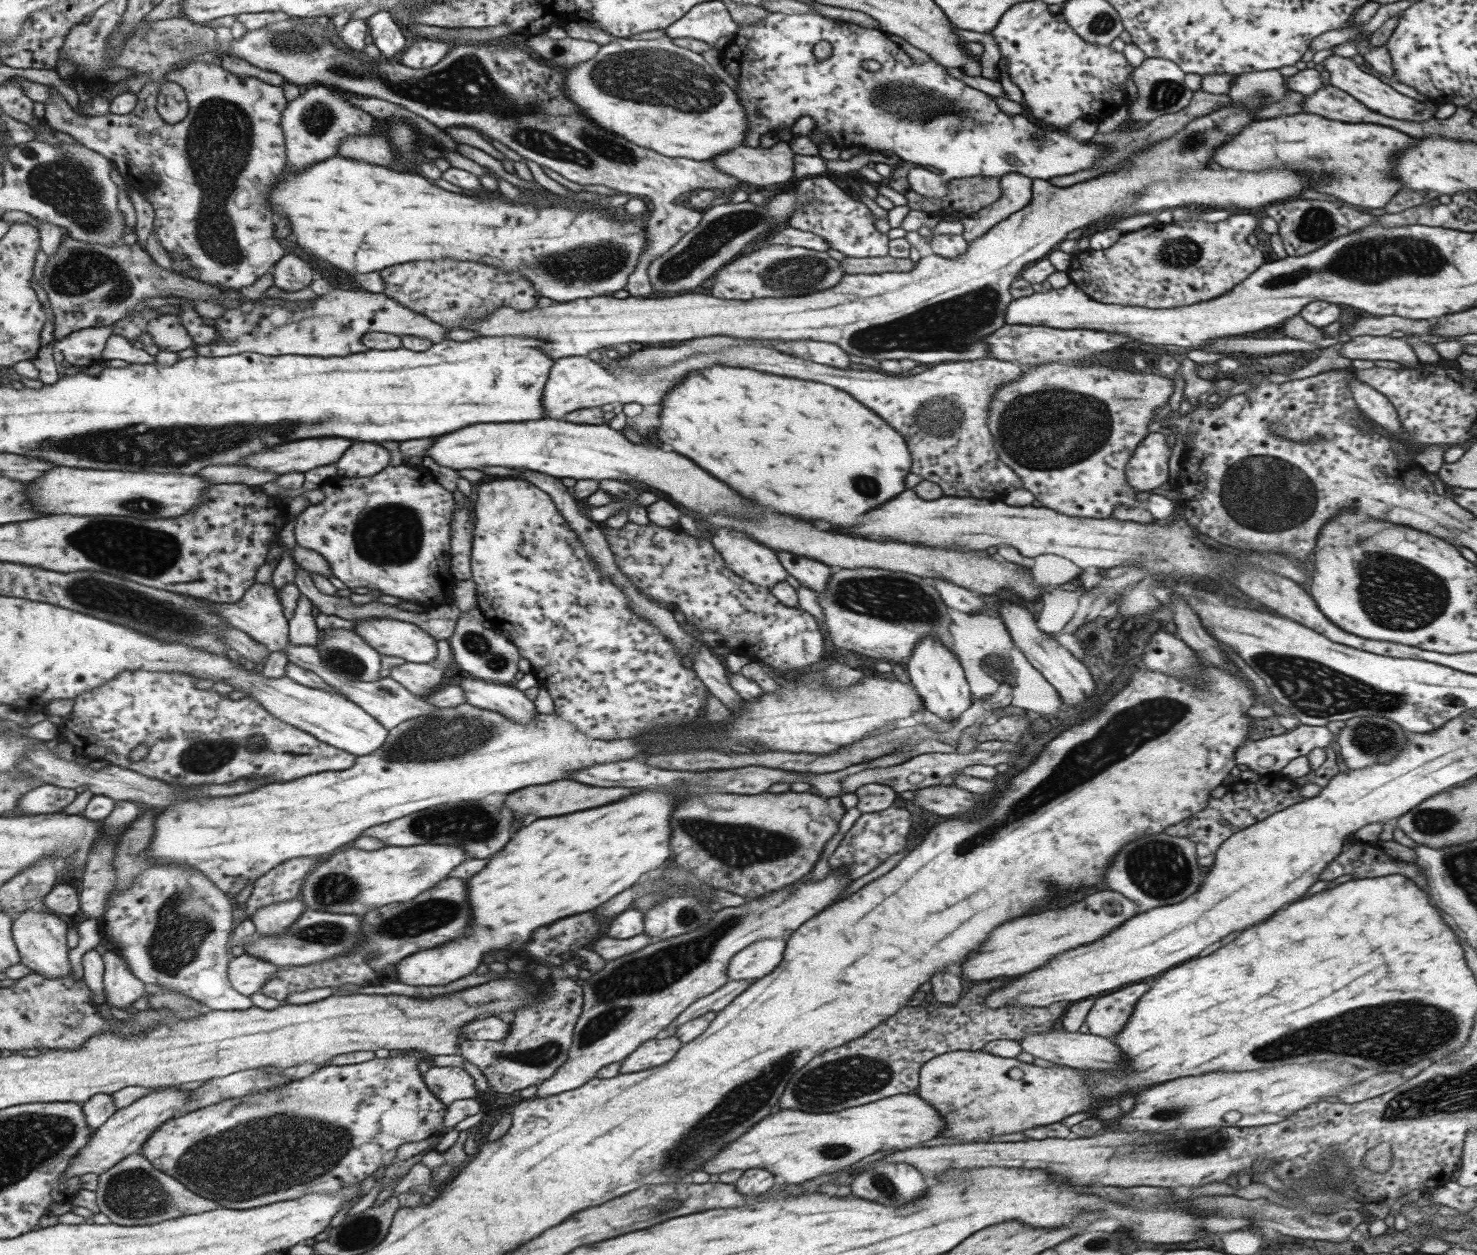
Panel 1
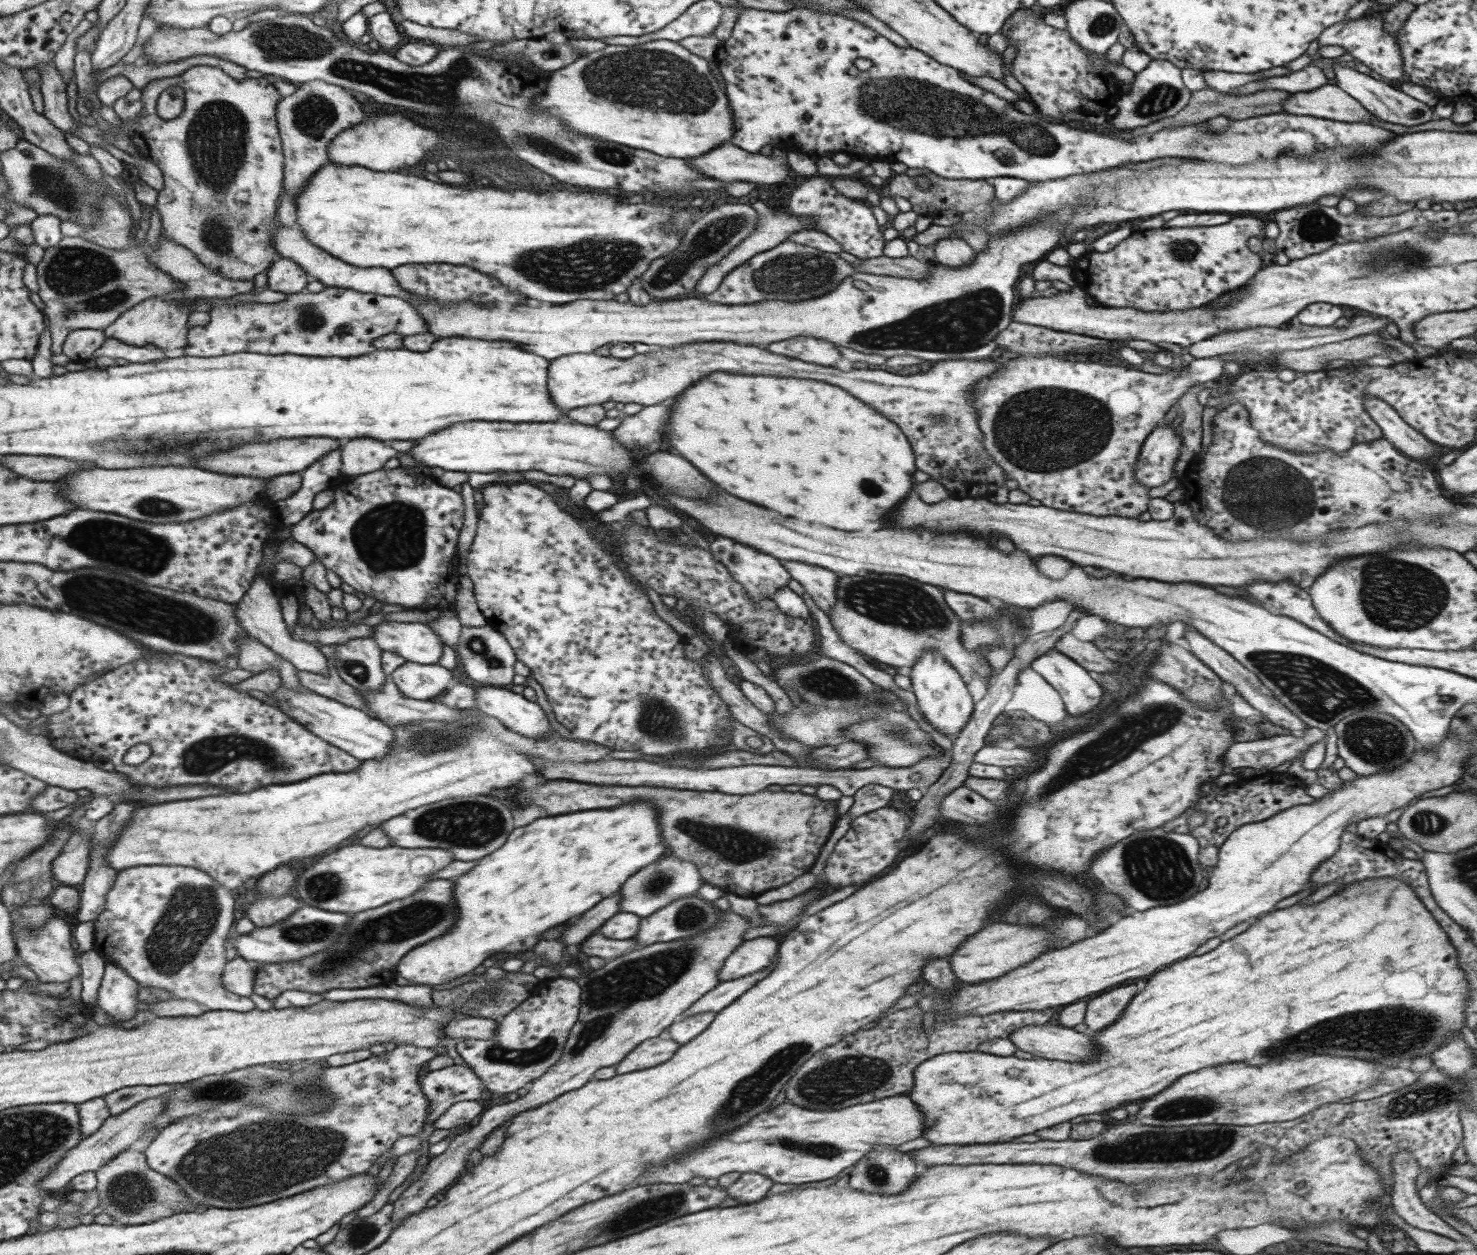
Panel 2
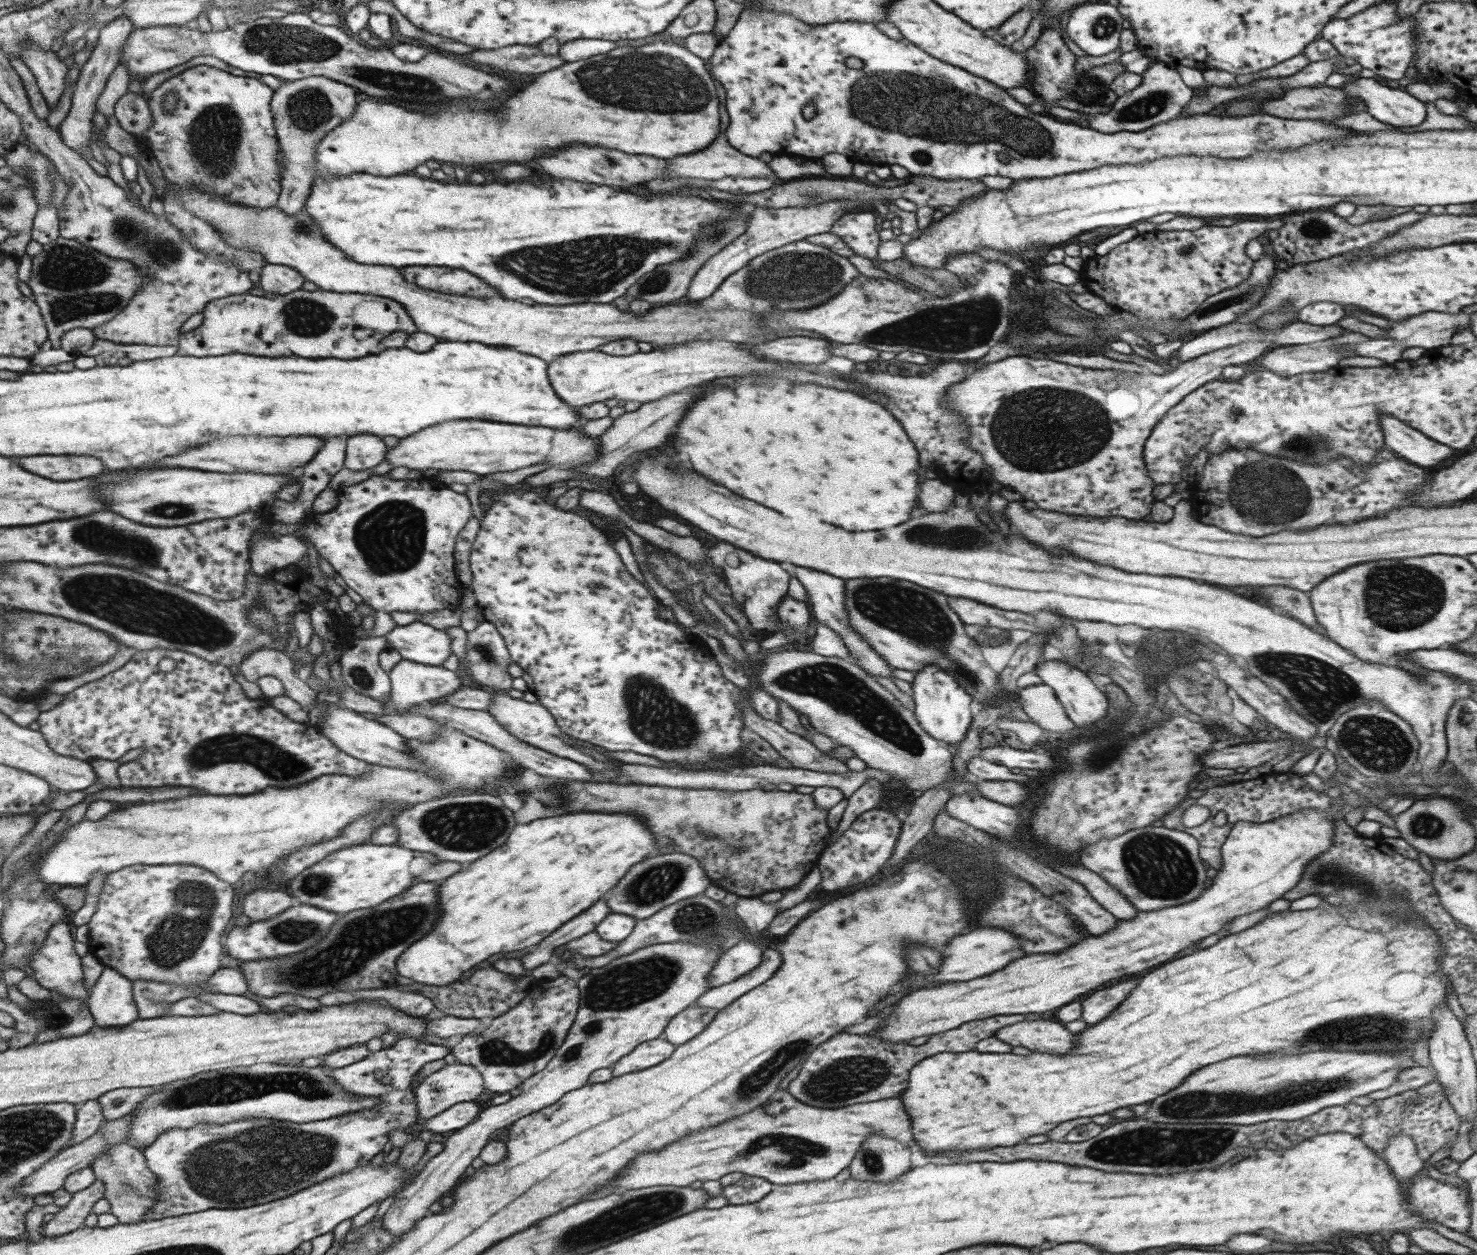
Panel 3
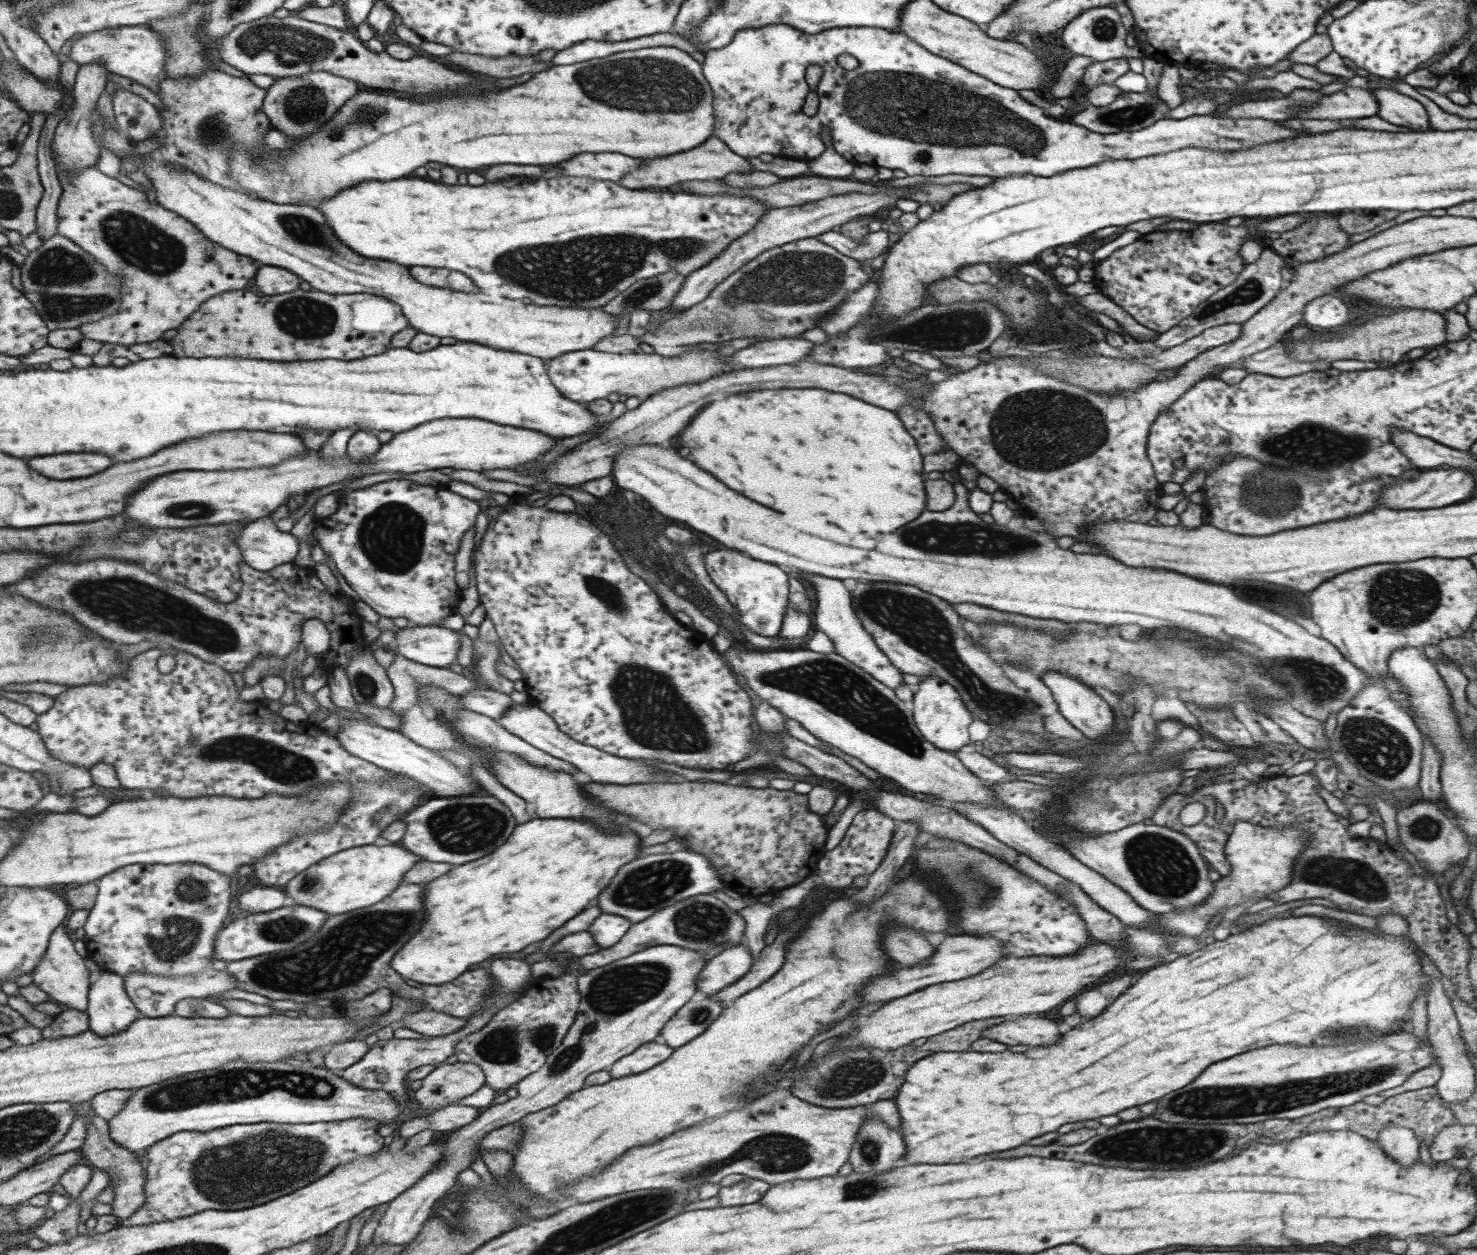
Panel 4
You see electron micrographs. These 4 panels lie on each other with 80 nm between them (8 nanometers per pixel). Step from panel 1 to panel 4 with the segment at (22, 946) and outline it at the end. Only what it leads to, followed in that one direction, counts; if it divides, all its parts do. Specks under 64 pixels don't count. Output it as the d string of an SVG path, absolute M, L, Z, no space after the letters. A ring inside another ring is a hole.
M61 926L60 929L55 930L48 946L48 952L45 953L44 960L37 965L33 974L33 982L55 1000L57 1008L70 1007L87 1011L94 978L91 967L88 966L87 957L83 958L75 950L74 939L71 939L67 927Z

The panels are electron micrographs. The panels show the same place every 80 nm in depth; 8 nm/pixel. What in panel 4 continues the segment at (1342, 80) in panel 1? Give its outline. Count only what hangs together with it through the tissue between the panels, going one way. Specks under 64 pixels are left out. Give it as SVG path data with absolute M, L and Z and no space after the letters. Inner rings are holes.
M1389 87L1368 88L1377 101L1376 115L1393 124L1393 126L1405 126L1412 131L1426 131L1431 129L1427 125L1427 113L1423 106L1415 99L1400 94Z

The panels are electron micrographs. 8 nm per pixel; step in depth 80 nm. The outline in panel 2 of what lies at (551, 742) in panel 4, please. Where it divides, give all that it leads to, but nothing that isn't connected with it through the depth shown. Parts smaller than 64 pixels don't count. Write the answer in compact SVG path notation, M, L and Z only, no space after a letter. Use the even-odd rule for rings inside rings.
M482 685L474 689L474 703L483 714L499 720L501 726L530 739L542 739L551 729L547 716L536 702L511 692L509 687Z

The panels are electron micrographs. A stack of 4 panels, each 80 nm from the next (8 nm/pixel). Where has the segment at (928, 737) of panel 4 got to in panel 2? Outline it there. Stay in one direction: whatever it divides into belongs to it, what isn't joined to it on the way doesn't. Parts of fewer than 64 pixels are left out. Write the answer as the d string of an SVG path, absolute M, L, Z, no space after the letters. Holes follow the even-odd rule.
M925 653L911 666L910 691L915 695L918 711L931 727L944 736L957 734L967 724L973 708L973 700L967 693L966 684L951 666L939 654Z

